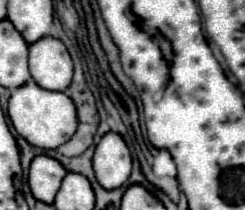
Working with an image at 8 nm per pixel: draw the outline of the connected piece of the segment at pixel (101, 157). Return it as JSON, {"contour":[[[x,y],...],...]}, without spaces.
{"contour":[[[107,133],[95,147],[93,169],[105,189],[121,187],[131,175],[131,153],[119,133]]]}

